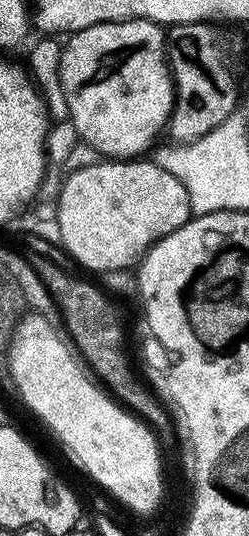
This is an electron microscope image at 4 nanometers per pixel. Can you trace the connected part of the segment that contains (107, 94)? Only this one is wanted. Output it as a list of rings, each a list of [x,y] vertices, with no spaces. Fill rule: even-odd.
[[[110,20],[74,33],[68,40],[71,41],[62,45],[60,82],[74,135],[96,148],[103,158],[129,160],[150,153],[147,151],[156,147],[155,139],[162,132],[164,135],[175,105],[175,82],[167,58],[164,29],[151,20]]]

